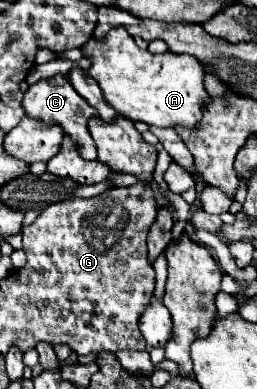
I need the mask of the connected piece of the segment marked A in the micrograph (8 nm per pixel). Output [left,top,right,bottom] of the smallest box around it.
[82,27,210,129]

